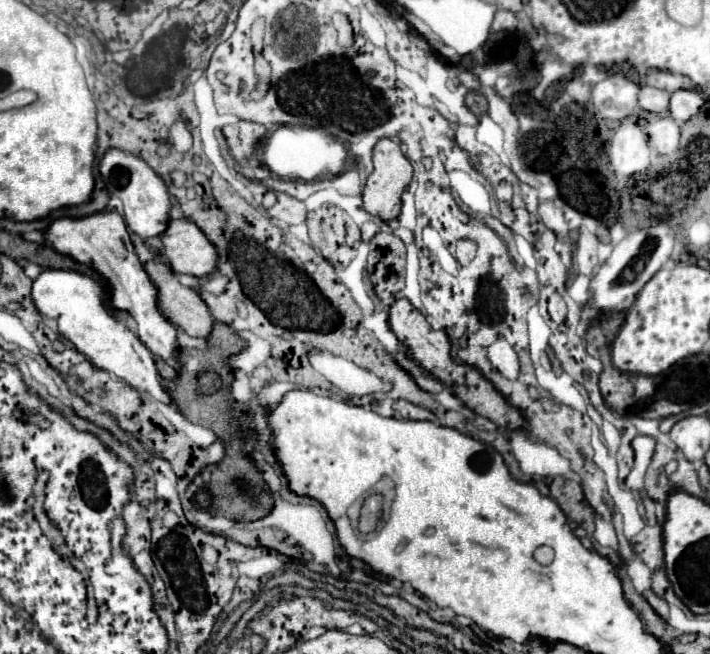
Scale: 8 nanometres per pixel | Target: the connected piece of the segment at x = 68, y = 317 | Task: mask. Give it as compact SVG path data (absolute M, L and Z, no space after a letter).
M45 268L33 280L31 298L41 316L57 322L61 338L69 340L81 354L85 354L93 362L93 366L115 374L119 380L133 386L135 390L147 392L149 396L171 404L169 392L163 386L163 378L157 372L153 354L149 354L149 350L141 346L141 340L125 324L113 318L113 314L105 306L103 288L97 280L75 270Z

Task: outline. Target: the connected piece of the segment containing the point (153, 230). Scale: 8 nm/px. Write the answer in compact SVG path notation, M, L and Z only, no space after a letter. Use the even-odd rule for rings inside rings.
M109 148L99 162L99 172L103 176L105 188L117 198L121 198L123 208L125 208L123 218L131 232L135 232L141 238L161 236L165 232L165 222L169 220L167 214L171 208L171 200L169 200L165 182L161 180L159 174L155 174L155 170L151 170L141 158L133 154L127 154L117 148Z

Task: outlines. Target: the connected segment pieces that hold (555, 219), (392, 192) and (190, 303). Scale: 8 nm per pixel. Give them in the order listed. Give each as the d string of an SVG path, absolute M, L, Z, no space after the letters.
M541 202L539 216L541 216L543 224L557 234L557 240L565 240L567 238L567 232L569 232L567 230L567 222L565 222L563 214L553 206L553 202Z
M389 138L379 140L373 148L373 172L367 176L367 182L363 188L363 208L369 214L379 216L383 222L395 220L399 216L399 210L401 210L401 194L409 186L411 176L413 176L413 166L403 156L399 142L389 140Z
M149 260L143 268L157 288L157 306L161 314L189 336L207 338L213 328L213 320L201 296L193 288L179 284L167 264Z

